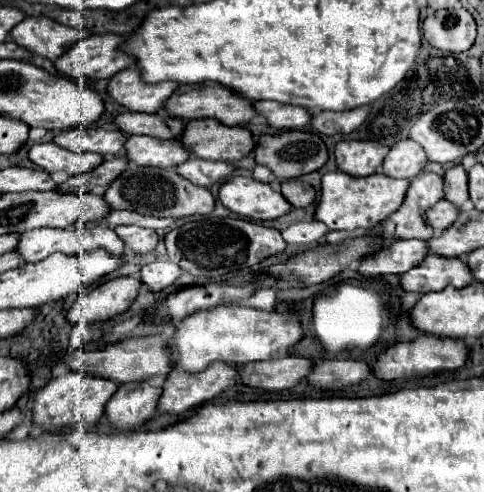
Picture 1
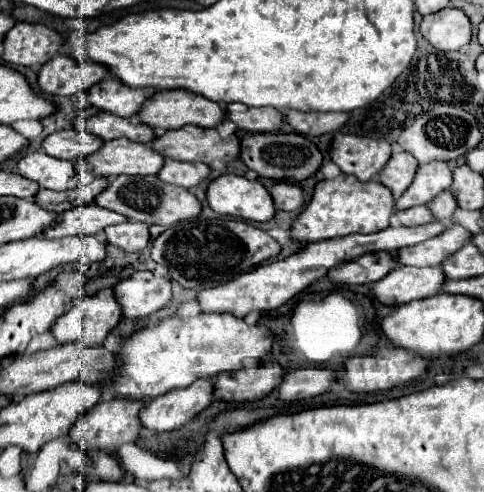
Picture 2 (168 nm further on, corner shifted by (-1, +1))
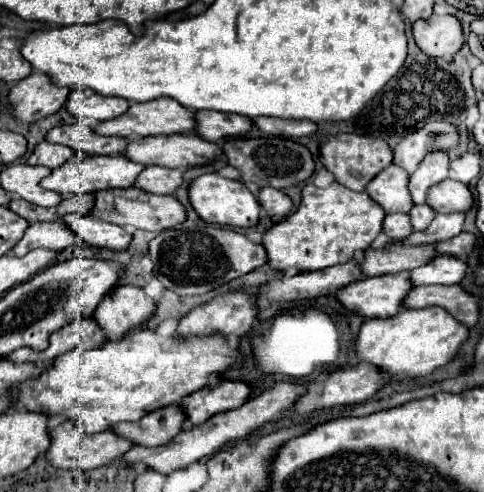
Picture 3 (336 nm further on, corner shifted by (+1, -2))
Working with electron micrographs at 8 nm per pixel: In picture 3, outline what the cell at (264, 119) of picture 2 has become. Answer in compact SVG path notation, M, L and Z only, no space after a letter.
M196 112L196 122L198 136L202 136L204 140L214 138L212 142L226 136L244 136L254 126L250 118L230 112Z

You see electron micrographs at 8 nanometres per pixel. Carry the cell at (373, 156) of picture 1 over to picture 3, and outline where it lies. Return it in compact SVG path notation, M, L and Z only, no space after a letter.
M336 134L322 142L320 146L322 164L336 176L340 184L354 192L366 190L366 184L392 162L392 150L382 138L360 136L360 134Z

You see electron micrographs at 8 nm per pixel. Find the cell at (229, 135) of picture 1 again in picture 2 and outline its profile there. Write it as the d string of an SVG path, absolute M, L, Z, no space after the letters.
M196 125L160 133L156 135L156 141L150 143L150 147L162 157L174 161L200 161L206 165L212 161L230 163L240 155L240 141L236 135L224 139L216 129L200 129Z

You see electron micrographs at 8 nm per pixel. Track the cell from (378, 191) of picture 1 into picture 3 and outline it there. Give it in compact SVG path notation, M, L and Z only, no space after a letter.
M332 182L324 190L306 184L300 208L264 234L262 244L268 252L268 264L276 270L298 272L344 264L356 250L370 248L372 240L382 232L384 216L386 212L368 196L368 192L354 192L338 182Z

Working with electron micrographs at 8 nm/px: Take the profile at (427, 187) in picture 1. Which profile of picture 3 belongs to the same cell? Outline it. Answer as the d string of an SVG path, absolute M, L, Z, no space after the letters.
M430 152L426 160L418 166L418 170L410 176L410 196L414 204L424 204L428 198L430 186L448 178L448 154L446 152Z

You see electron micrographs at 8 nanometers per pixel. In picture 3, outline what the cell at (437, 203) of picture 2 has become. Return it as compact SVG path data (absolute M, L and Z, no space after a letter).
M422 204L422 206L412 206L410 210L410 218L412 218L412 224L414 224L414 230L422 230L422 228L428 228L430 222L434 220L436 216L436 210L428 204Z

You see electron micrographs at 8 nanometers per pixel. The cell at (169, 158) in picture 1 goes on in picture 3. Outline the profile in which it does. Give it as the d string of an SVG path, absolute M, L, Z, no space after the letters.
M102 154L102 156L88 156L80 160L80 156L72 156L66 164L58 166L52 170L48 178L42 180L42 186L60 194L88 194L88 192L98 192L106 188L128 188L136 182L138 174L144 170L144 164L132 162L124 154Z

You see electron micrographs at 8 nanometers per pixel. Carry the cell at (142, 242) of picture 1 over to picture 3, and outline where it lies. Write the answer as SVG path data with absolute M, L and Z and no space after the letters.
M68 214L64 216L64 222L76 232L78 238L96 248L126 250L132 240L132 234L126 232L122 226L110 222L94 222L92 218L82 214Z

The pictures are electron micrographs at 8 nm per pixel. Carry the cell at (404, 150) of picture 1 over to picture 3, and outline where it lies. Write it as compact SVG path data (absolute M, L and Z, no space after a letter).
M396 164L384 168L378 176L374 176L366 188L366 192L376 200L388 214L390 212L410 212L412 200L408 194L408 172Z

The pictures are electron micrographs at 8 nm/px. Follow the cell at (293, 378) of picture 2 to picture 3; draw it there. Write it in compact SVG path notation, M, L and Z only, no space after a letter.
M280 382L276 384L274 388L270 390L264 390L260 396L248 400L246 404L242 404L240 408L236 410L230 410L230 412L222 412L218 416L212 416L210 420L206 420L204 424L198 424L198 426L190 426L186 430L182 430L178 436L174 436L168 444L164 446L158 446L158 448L144 448L144 446L132 446L122 458L124 460L140 460L144 464L148 464L148 468L160 472L160 474L172 474L176 470L182 470L206 456L212 456L214 452L218 452L224 444L228 442L236 442L236 440L242 440L246 438L252 430L256 430L258 426L278 418L280 414L284 414L286 410L290 410L296 400L300 398L298 390L296 390L296 384L292 382Z

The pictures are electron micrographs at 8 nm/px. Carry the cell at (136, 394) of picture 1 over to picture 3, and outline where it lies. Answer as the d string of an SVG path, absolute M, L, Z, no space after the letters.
M60 420L50 428L52 444L46 452L46 458L50 460L52 466L56 468L72 468L72 470L92 470L98 466L104 466L120 456L124 456L130 448L132 442L128 438L118 436L112 430L104 430L100 434L84 434L74 420Z

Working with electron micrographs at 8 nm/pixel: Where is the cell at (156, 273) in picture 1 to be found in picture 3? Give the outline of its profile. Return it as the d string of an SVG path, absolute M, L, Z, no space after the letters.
M126 284L114 288L98 304L94 318L110 338L122 338L126 332L140 328L156 314L158 302L152 300L144 288Z

